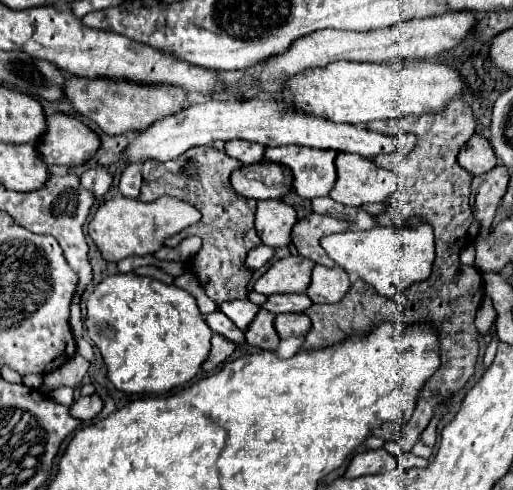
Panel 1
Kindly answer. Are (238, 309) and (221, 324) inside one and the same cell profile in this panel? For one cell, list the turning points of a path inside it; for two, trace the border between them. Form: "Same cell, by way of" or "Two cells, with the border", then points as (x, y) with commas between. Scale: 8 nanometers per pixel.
Two cells, with the border (219, 308), (221, 309), (221, 312), (224, 312), (231, 319), (231, 322), (233, 322), (233, 324), (236, 324), (245, 333)

